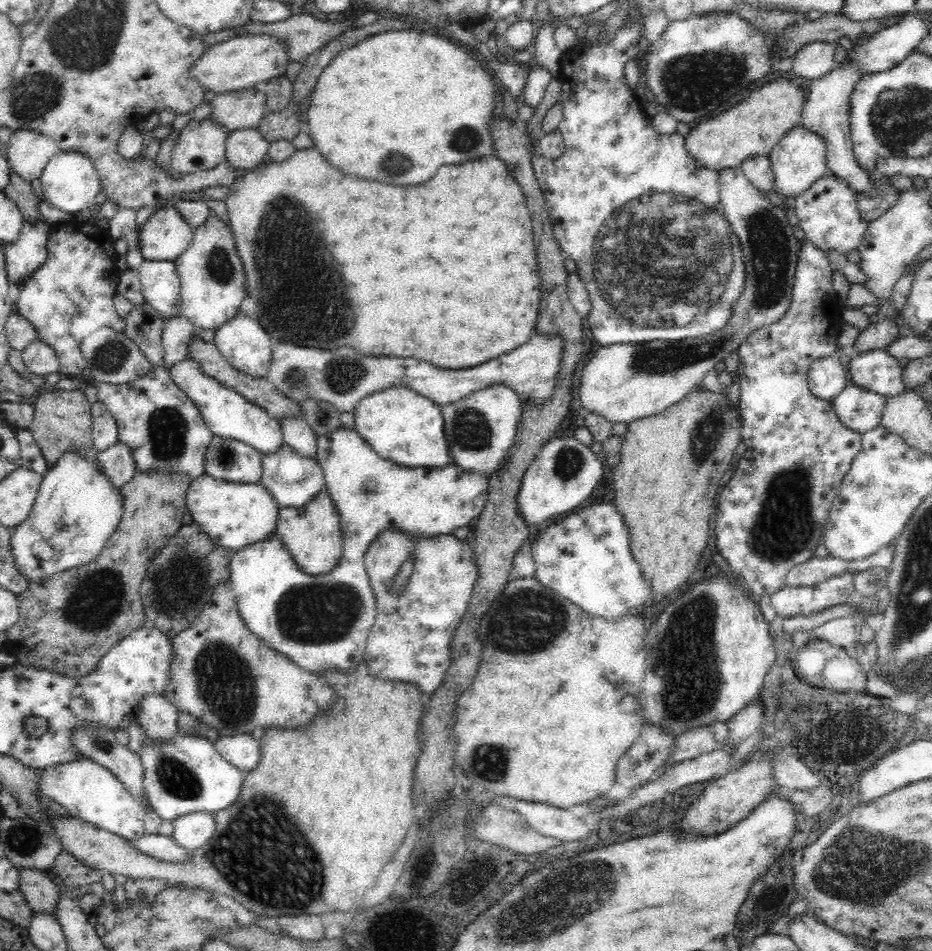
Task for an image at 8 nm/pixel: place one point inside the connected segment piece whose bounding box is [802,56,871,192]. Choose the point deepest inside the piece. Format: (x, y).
(826, 114)

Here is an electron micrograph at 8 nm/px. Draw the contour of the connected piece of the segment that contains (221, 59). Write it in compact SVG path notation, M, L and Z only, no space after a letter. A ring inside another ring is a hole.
M242 34L206 49L206 52L190 66L190 77L212 93L226 94L262 87L270 78L283 76L288 64L286 49L278 43L278 39L266 35Z

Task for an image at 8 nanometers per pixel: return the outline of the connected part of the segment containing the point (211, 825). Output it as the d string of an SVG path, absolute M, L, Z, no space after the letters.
M192 813L171 821L172 839L178 847L190 852L204 846L212 838L216 825L213 814Z

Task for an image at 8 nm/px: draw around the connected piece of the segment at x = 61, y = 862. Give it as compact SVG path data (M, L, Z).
M63 850L55 862L45 870L48 876L70 897L85 895L89 885L98 882L101 878L98 869L88 867L78 861L71 852Z

